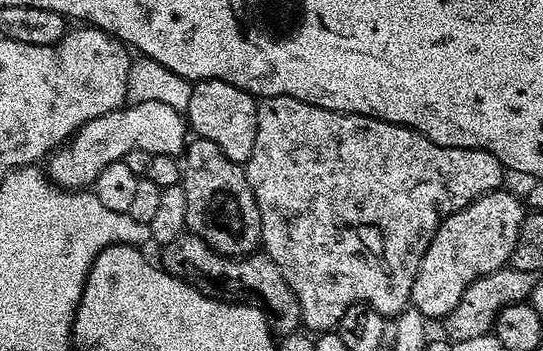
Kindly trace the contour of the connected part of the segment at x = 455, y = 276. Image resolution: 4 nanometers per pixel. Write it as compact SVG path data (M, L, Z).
M497 189L489 195L478 197L470 205L458 209L454 214L447 215L438 225L426 253L422 257L422 265L418 265L418 277L414 277L411 306L418 309L429 321L443 321L458 305L462 293L478 281L478 277L486 277L486 273L494 273L499 267L505 266L514 253L514 245L518 241L518 229L526 214L526 207L505 189Z

